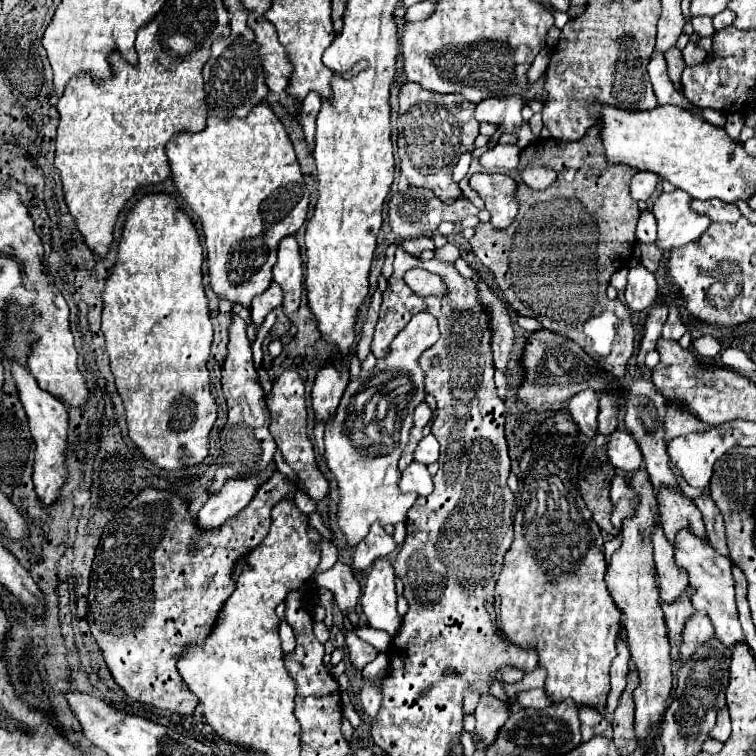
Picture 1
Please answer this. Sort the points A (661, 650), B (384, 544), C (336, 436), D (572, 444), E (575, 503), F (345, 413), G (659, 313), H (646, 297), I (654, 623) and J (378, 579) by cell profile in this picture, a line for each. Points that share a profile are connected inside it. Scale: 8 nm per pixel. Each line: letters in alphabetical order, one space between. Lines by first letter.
A I
B
C F
D E
G
H
J

